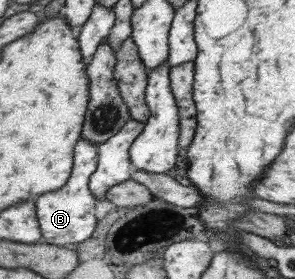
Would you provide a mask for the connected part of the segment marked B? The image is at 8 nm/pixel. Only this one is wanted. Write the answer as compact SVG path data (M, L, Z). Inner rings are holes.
M78 139L73 147L71 174L56 191L46 191L33 199L35 215L44 243L55 246L73 246L92 235L97 220L94 217L94 195L88 189L90 174L95 170L97 146L86 139Z

